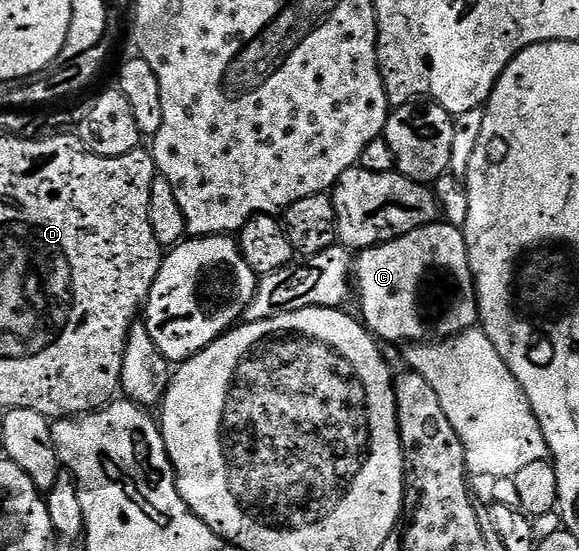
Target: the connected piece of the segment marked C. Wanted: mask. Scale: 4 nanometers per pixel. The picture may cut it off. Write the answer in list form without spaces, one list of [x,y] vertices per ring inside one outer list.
[[[424,225],[383,245],[360,250],[355,257],[355,293],[361,296],[365,328],[382,342],[446,341],[479,321],[467,243],[456,225]]]

